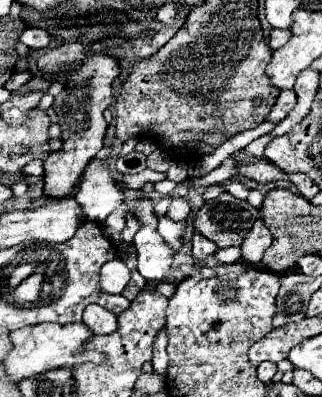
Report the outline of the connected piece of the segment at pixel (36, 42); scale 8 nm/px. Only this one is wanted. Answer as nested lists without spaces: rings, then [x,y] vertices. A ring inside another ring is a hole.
[[[28,27],[28,29],[22,31],[20,41],[22,41],[26,47],[30,47],[30,49],[42,49],[42,47],[46,47],[46,45],[50,43],[50,35],[48,35],[48,31],[44,31],[44,29]]]

